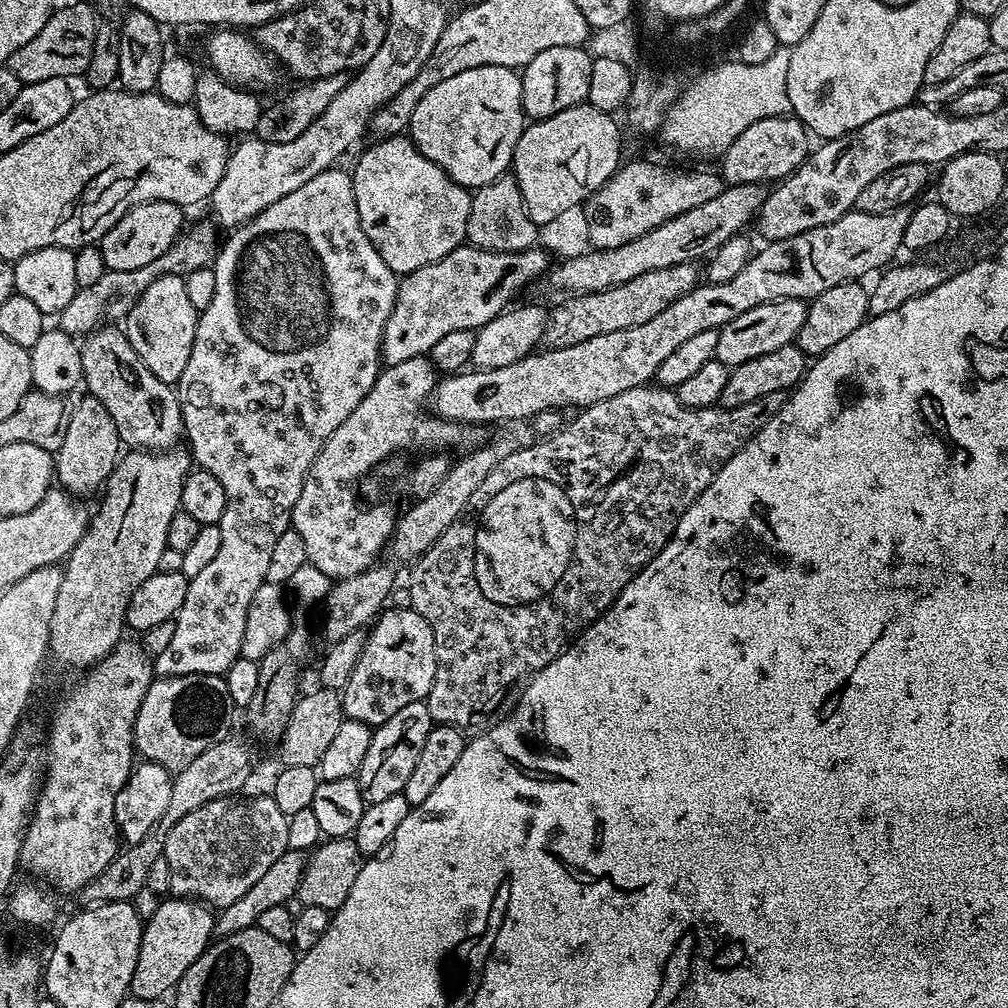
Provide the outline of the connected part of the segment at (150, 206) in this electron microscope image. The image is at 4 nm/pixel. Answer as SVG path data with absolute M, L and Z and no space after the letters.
M146 202L131 208L106 234L98 241L98 247L104 259L105 269L138 270L138 266L147 266L154 258L162 258L170 250L170 246L180 235L184 224L185 209L174 202Z

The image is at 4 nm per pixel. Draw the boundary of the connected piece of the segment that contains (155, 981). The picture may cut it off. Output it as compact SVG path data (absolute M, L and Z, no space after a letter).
M191 898L161 899L158 910L144 924L144 933L140 939L138 962L134 966L131 995L137 1000L159 1000L167 997L175 989L176 983L190 970L190 966L200 957L214 940L214 912L209 905Z

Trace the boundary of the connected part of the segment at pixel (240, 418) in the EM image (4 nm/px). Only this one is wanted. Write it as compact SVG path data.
M340 166L327 168L322 174L310 178L298 190L286 194L286 198L278 198L270 206L263 208L253 220L239 225L231 233L228 241L219 245L214 256L216 273L214 298L204 312L199 313L196 321L196 337L190 350L190 362L186 362L186 370L182 370L182 378L174 385L176 396L180 399L180 413L184 419L184 436L190 455L203 471L214 474L218 482L226 490L226 510L222 514L219 526L222 530L222 546L214 562L209 562L198 575L191 577L186 590L186 598L174 617L174 635L166 650L154 656L154 672L157 677L181 676L182 674L223 674L235 660L241 659L242 633L246 630L246 614L250 610L250 602L254 599L254 590L266 583L266 569L270 566L270 554L274 551L274 542L292 523L294 502L298 502L298 494L302 494L302 482L314 462L314 458L322 450L322 446L350 418L350 410L370 394L374 382L382 371L380 343L386 322L394 310L396 301L397 273L382 262L382 254L374 250L370 238L366 238L366 230L362 230L362 222L358 218L358 202L354 202L354 186L352 177Z

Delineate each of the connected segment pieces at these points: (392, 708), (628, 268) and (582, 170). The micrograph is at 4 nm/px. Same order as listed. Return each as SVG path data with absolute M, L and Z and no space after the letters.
M411 606L404 608L392 608L380 613L371 625L370 631L364 638L364 649L342 690L344 702L344 715L347 719L357 720L369 726L384 724L402 706L410 706L410 702L419 700L427 701L430 690L434 686L434 674L436 673L436 647L434 646L434 634L432 628Z
M762 184L727 185L717 197L710 198L710 202L702 202L702 206L686 210L686 214L678 214L678 218L662 222L662 226L642 234L642 238L634 238L617 248L601 248L580 257L561 259L560 265L557 268L555 265L547 273L546 281L554 291L564 292L560 294L601 292L622 286L622 282L630 282L630 278L638 278L638 274L650 274L650 270L703 261L716 252L722 242L741 235L744 227L757 219L760 209L764 207L765 195L766 188Z
M582 103L545 120L533 120L514 146L511 171L522 190L530 218L537 226L571 207L581 206L621 167L620 130L613 113Z

